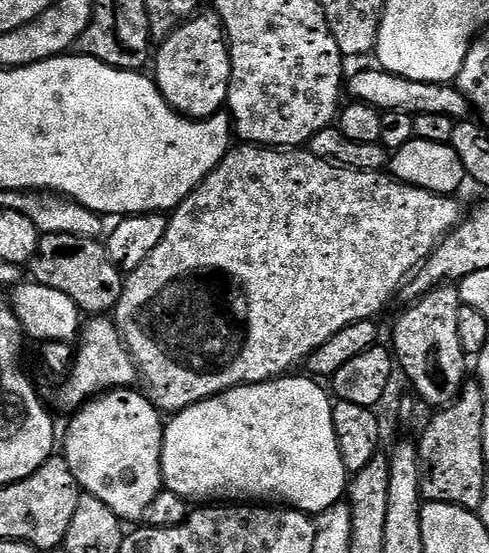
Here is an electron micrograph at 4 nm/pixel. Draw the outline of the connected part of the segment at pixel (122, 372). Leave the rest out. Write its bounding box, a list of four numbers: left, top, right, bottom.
[56,316,137,412]

